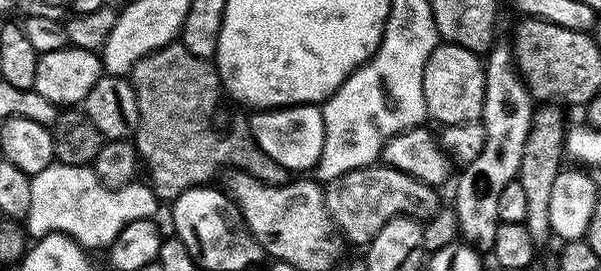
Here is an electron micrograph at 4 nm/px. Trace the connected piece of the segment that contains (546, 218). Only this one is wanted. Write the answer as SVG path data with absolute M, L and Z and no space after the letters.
M544 103L533 112L530 135L526 135L524 154L520 164L519 180L526 190L526 219L523 225L530 231L530 239L534 239L537 247L544 247L548 240L553 240L554 234L550 227L550 190L554 188L554 179L558 179L565 160L564 125L565 110L556 103Z

